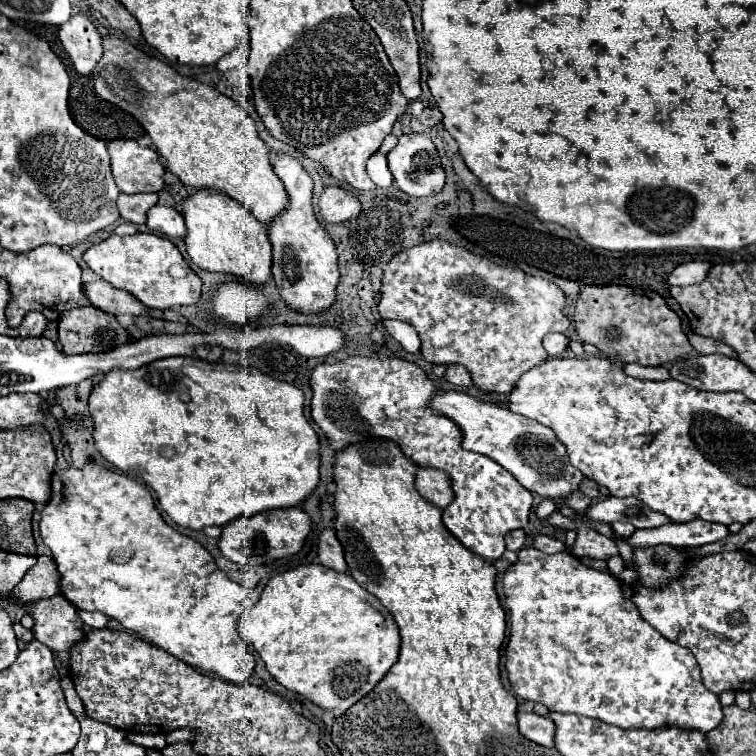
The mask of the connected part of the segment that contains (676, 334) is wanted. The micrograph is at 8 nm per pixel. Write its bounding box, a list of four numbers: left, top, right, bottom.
[574,286,692,366]

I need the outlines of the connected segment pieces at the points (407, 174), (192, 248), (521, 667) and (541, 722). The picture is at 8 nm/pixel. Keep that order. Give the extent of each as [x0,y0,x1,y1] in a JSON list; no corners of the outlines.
[[388,132,446,196],[184,188,272,286],[504,548,722,732],[518,712,556,748]]

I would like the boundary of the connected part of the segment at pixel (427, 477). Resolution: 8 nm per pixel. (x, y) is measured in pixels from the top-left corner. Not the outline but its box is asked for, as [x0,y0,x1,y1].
[416,468,452,508]

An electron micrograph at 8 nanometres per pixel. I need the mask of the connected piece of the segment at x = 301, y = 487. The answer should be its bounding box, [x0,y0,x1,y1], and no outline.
[88,358,320,566]

